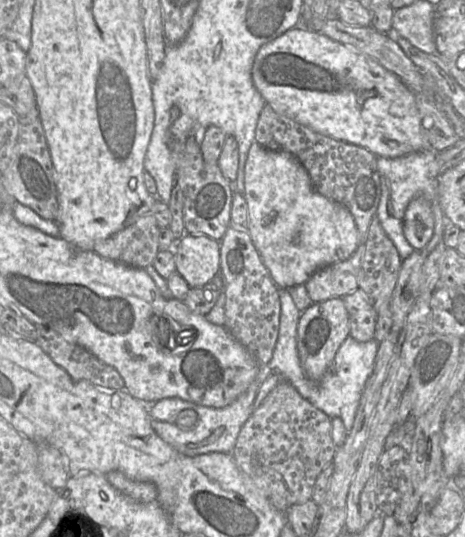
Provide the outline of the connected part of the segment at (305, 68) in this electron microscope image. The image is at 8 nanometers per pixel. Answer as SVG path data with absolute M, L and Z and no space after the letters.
M299 24L258 50L252 80L273 110L333 139L366 148L377 157L398 158L431 148L421 124L415 93L367 55Z

